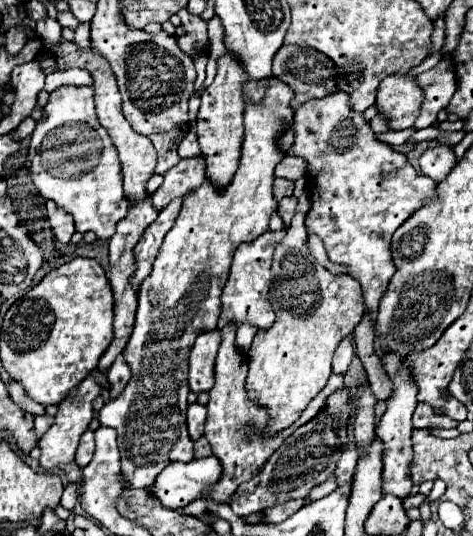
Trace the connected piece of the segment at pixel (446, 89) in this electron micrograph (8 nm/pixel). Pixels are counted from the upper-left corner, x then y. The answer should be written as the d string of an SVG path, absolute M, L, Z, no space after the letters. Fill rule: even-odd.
M441 59L433 69L421 73L417 77L417 83L425 91L425 103L423 103L421 115L417 117L413 127L423 129L423 127L429 127L429 125L435 123L437 113L447 107L449 99L453 97L453 93L457 89L455 71L453 71L451 61Z

